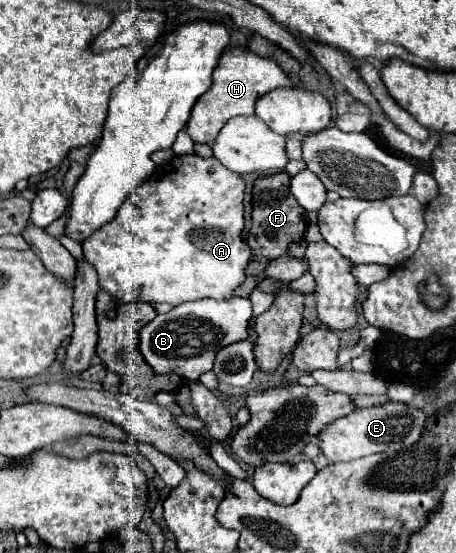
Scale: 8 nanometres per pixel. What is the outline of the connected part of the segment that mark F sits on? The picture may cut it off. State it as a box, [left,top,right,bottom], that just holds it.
[235,172,307,296]

